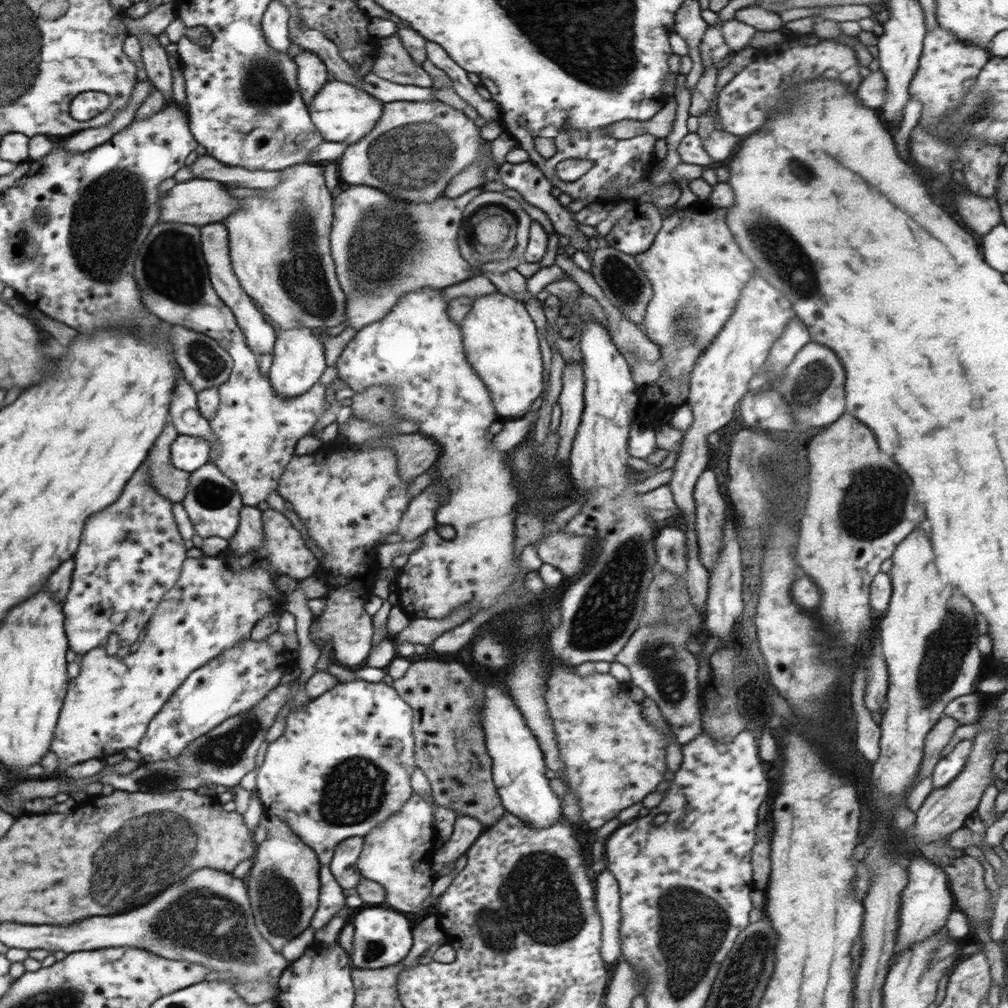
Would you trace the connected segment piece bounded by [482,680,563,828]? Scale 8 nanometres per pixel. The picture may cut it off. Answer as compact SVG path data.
M488 680L485 695L482 730L487 754L493 761L493 784L502 806L526 822L528 828L548 828L563 818L562 801L549 786L550 780L545 776L546 761L537 739L521 716L518 704L514 704L504 687L498 688L496 682Z

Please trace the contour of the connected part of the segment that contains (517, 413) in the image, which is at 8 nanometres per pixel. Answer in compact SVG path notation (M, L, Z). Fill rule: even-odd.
M502 293L474 298L470 312L460 322L466 361L488 387L496 413L503 420L519 419L530 410L534 400L542 396L546 387L536 324L523 302Z

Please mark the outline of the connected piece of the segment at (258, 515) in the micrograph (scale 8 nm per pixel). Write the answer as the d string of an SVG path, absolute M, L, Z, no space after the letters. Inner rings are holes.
M245 505L240 510L240 524L236 534L229 540L229 552L236 556L244 556L252 550L258 550L264 546L264 523L262 512L256 507Z

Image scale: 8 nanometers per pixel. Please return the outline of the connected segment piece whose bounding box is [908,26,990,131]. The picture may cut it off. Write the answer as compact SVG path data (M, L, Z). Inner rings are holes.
M946 28L928 30L923 41L923 53L918 62L918 70L910 82L910 99L917 99L922 103L921 117L918 120L920 127L932 131L938 128L940 122L945 123L946 113L962 103L962 97L970 92L970 87L976 82L978 73L990 60L987 48L974 47L957 40L954 32Z

